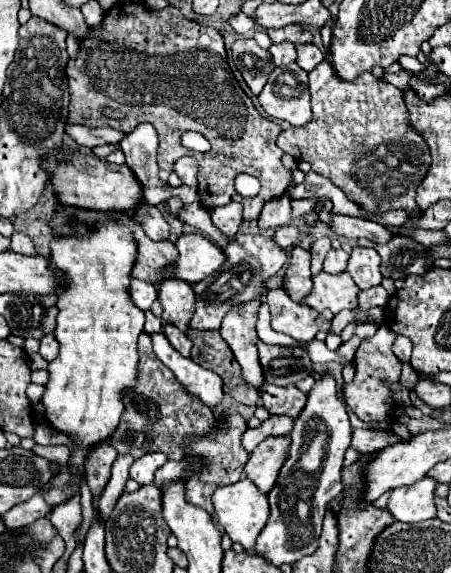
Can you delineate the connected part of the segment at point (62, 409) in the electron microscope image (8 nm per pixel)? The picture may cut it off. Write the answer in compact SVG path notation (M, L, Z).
M104 224L104 228L96 228L96 232L92 232L90 236L72 236L72 240L54 238L50 248L52 268L62 270L66 274L66 288L64 292L60 292L56 302L58 326L54 330L54 336L60 342L60 354L56 360L48 364L50 380L46 384L42 402L46 406L48 422L58 432L72 434L78 440L78 446L74 446L68 464L72 468L72 474L80 482L78 474L84 472L82 460L86 456L86 450L92 444L110 438L124 412L124 404L120 402L122 390L134 386L136 380L136 340L144 328L144 312L138 306L134 306L134 302L128 296L130 270L136 258L136 242L132 240L132 232L122 224Z

